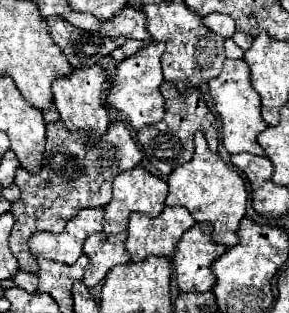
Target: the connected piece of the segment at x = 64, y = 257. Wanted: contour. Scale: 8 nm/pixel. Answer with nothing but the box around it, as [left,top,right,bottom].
[29,207,103,265]

